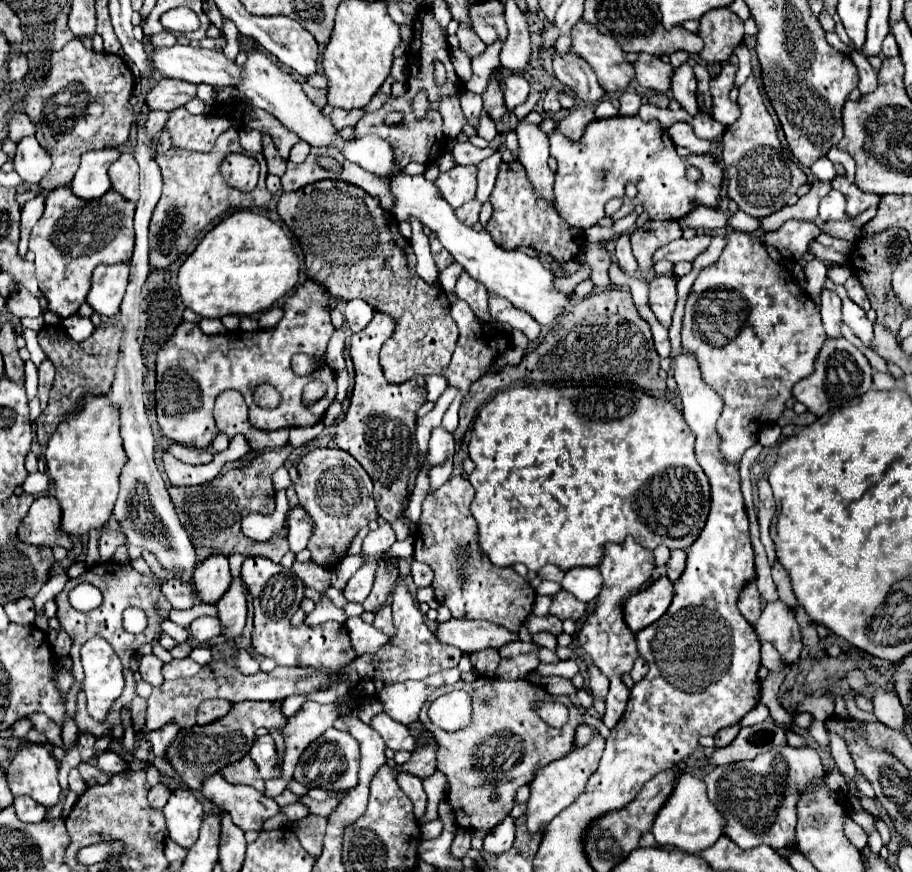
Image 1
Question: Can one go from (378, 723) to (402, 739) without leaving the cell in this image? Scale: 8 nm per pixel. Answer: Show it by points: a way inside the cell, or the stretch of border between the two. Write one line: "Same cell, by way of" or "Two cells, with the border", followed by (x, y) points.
Same cell, by way of (390, 728)

